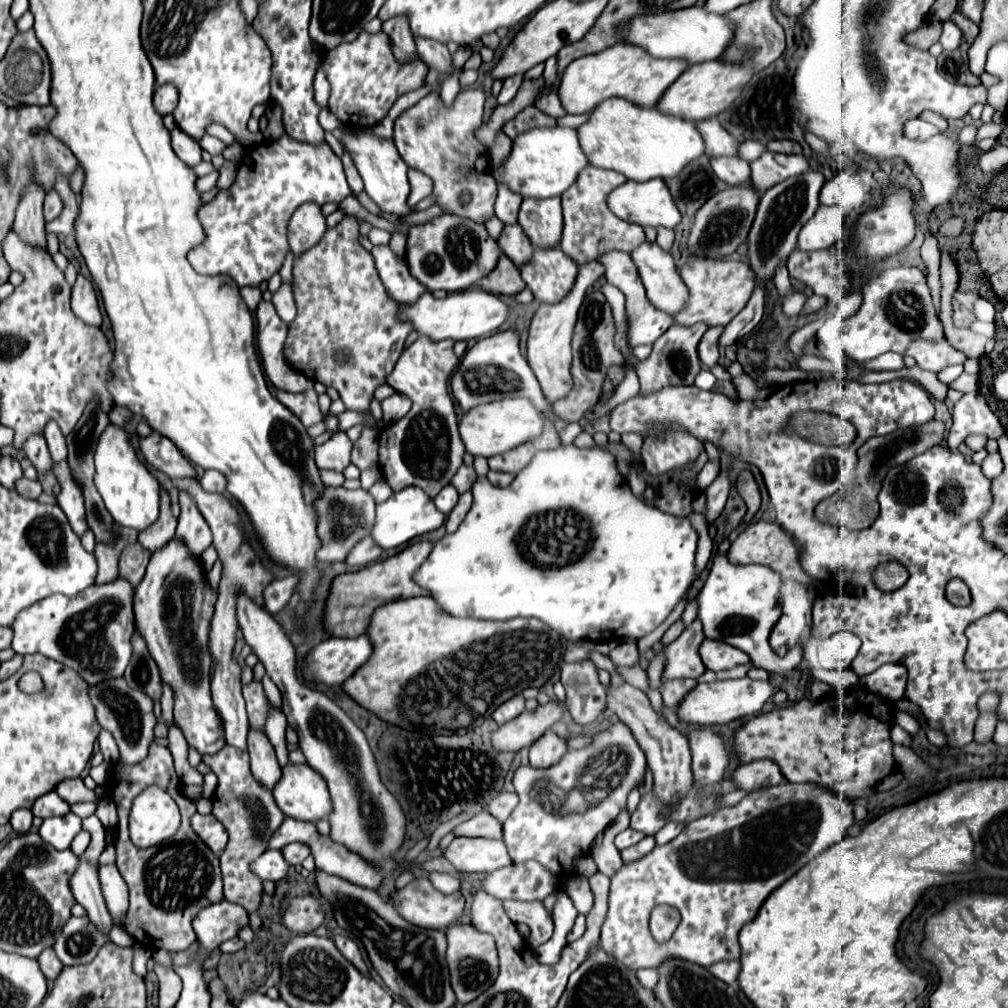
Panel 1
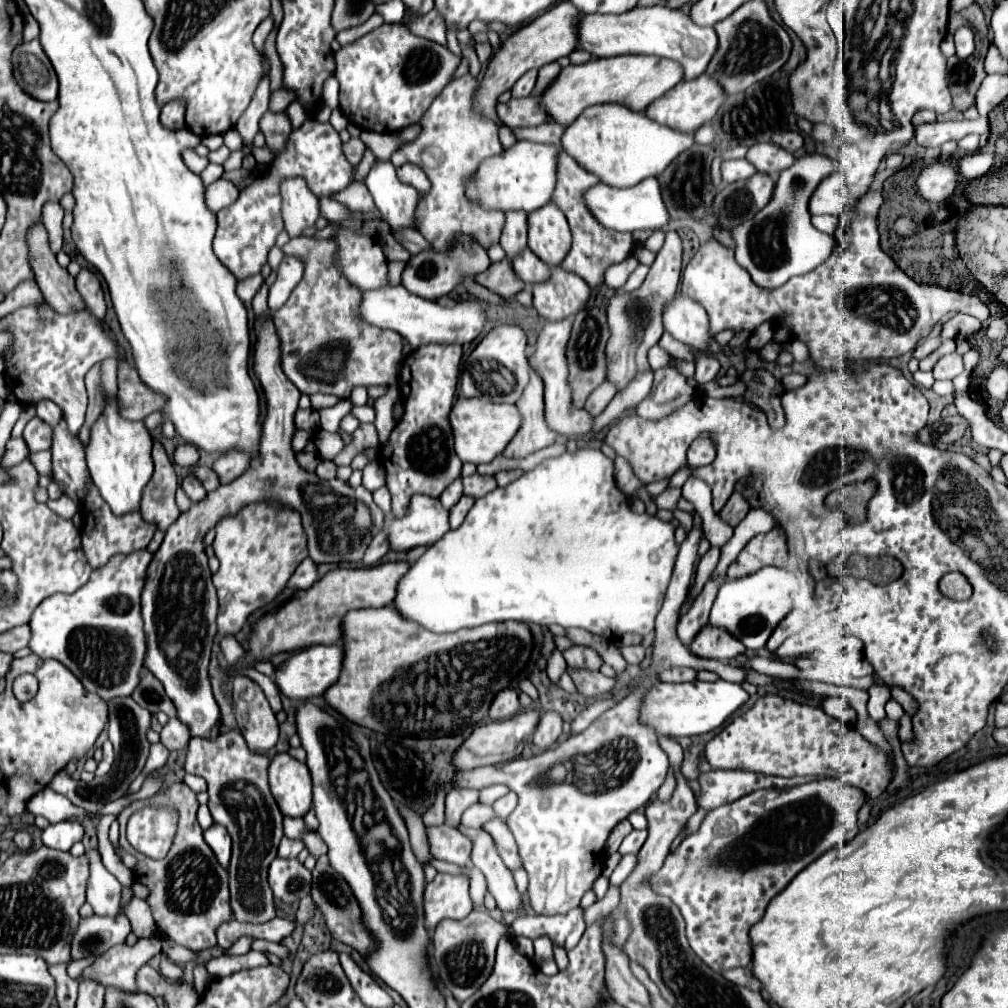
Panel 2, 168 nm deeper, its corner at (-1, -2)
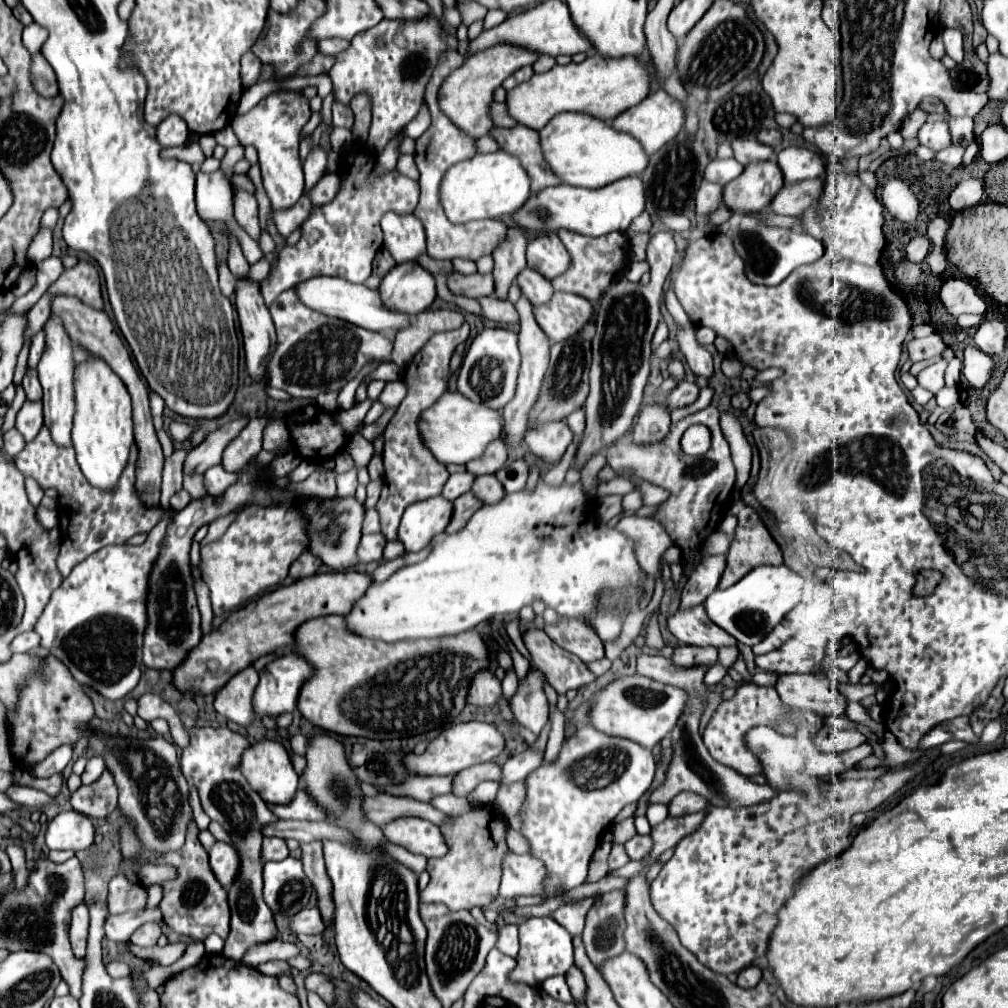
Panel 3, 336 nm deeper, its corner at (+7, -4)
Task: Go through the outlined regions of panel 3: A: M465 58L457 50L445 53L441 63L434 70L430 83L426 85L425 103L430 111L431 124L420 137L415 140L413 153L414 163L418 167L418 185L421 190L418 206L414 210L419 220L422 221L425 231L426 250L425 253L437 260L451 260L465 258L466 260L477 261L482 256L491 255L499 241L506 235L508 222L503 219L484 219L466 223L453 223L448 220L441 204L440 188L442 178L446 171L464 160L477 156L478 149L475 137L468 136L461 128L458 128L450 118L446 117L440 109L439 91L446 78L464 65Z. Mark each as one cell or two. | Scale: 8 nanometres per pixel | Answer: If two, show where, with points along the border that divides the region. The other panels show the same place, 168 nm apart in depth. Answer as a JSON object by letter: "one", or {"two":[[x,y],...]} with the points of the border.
{"A":"one"}

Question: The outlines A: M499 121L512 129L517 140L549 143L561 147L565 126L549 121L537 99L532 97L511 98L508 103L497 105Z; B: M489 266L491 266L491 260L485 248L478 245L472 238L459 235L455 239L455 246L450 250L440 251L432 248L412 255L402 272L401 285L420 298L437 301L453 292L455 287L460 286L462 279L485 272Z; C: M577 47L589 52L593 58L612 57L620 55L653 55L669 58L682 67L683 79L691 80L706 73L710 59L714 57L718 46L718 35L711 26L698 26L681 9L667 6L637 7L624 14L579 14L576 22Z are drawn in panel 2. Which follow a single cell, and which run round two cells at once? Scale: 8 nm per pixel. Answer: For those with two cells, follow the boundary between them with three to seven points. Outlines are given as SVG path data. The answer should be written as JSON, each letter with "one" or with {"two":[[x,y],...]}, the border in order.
{"A":{"two":[[548,121],[534,126],[512,129]]},"B":"one","C":"one"}

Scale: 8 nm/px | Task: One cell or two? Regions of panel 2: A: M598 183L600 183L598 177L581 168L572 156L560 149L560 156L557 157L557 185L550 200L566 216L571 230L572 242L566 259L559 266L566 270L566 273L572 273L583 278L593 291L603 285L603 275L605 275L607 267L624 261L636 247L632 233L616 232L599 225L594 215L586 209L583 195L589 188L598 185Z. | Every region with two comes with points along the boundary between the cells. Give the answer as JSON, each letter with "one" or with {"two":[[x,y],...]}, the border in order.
{"A":"one"}

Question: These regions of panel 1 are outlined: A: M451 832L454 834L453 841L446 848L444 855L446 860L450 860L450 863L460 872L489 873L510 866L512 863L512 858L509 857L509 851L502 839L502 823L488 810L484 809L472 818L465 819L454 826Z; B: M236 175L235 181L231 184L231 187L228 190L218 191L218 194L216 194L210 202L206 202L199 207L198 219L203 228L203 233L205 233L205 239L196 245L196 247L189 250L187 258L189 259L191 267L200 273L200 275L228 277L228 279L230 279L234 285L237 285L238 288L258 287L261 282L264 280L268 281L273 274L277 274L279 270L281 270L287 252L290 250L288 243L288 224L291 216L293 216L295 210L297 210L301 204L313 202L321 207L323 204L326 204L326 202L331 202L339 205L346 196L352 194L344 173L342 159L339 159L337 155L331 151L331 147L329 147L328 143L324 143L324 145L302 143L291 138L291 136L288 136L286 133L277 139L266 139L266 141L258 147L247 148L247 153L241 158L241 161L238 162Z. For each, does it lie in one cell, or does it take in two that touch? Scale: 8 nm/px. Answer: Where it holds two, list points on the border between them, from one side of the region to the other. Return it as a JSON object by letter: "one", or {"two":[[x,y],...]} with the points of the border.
{"A":{"two":[[454,837],[482,836],[501,839]]},"B":"one"}

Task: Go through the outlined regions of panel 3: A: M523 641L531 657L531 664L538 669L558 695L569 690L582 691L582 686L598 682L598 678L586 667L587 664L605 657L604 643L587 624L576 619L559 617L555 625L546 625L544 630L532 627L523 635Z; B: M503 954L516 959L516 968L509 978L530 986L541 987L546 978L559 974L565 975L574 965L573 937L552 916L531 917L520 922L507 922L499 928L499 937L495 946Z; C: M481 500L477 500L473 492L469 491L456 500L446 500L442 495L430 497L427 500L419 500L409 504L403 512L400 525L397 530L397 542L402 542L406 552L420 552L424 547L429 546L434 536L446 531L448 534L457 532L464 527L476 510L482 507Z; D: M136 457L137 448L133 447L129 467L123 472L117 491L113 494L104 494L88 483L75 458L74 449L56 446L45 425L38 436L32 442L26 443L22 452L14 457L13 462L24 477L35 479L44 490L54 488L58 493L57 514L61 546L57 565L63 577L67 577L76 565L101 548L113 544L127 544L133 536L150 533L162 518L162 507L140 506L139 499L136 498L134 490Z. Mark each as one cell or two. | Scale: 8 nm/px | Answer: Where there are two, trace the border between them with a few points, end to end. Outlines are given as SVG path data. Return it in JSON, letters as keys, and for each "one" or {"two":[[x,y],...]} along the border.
{"A":{"two":[[543,630],[555,643],[573,653],[585,665]]},"B":{"two":[[518,922],[519,949],[516,958]]},"C":{"two":[[453,501],[451,516],[445,530]]},"D":"one"}

